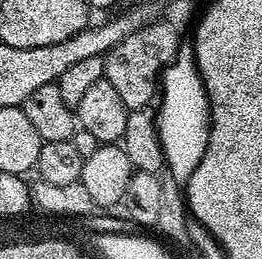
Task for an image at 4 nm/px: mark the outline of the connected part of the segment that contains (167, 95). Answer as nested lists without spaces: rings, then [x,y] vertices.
[[[182,39],[178,43],[172,64],[162,71],[162,96],[161,110],[158,109],[157,115],[166,169],[178,183],[185,184],[198,167],[209,142],[209,101],[206,99],[205,85],[201,82],[194,46],[190,39]]]

